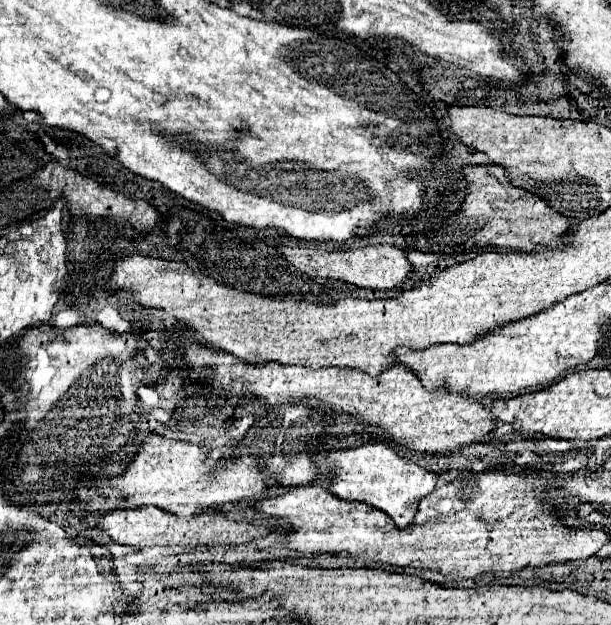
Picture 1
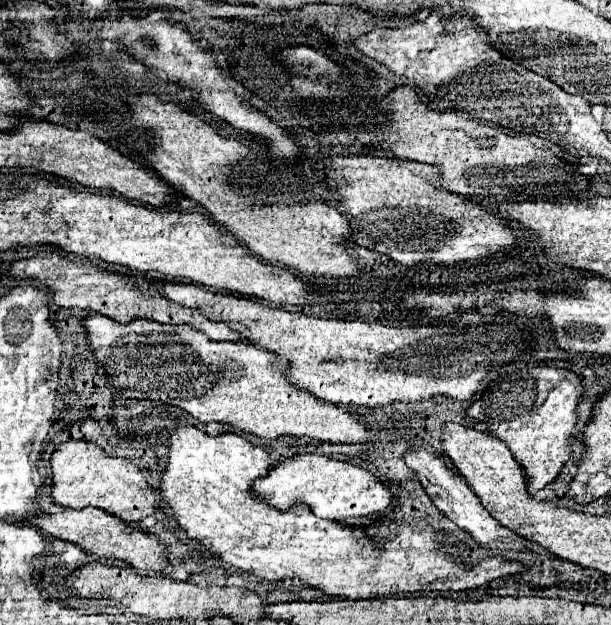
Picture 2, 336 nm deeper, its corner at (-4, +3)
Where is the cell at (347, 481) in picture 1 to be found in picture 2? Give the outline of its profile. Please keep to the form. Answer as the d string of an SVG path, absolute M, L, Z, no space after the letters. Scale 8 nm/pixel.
M302 454L280 460L268 472L268 476L256 478L252 492L282 512L290 510L290 506L294 504L304 502L314 512L314 516L324 520L342 520L348 516L368 516L374 512L384 512L392 502L390 490L366 468L318 454Z

